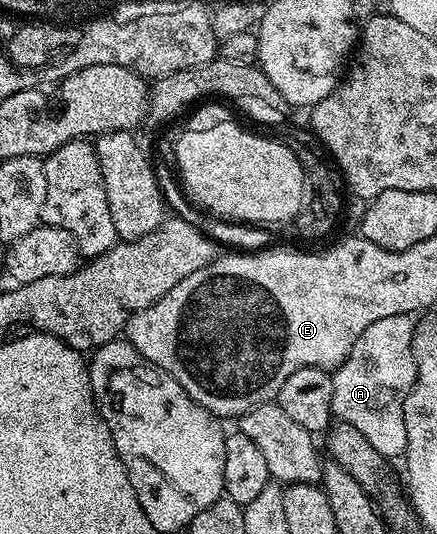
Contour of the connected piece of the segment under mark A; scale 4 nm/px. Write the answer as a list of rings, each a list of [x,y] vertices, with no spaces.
[[[407,314],[373,321],[352,345],[343,365],[332,373],[332,410],[338,421],[359,430],[385,459],[402,457],[407,430],[403,423],[406,398],[417,380],[413,356],[414,319]]]

